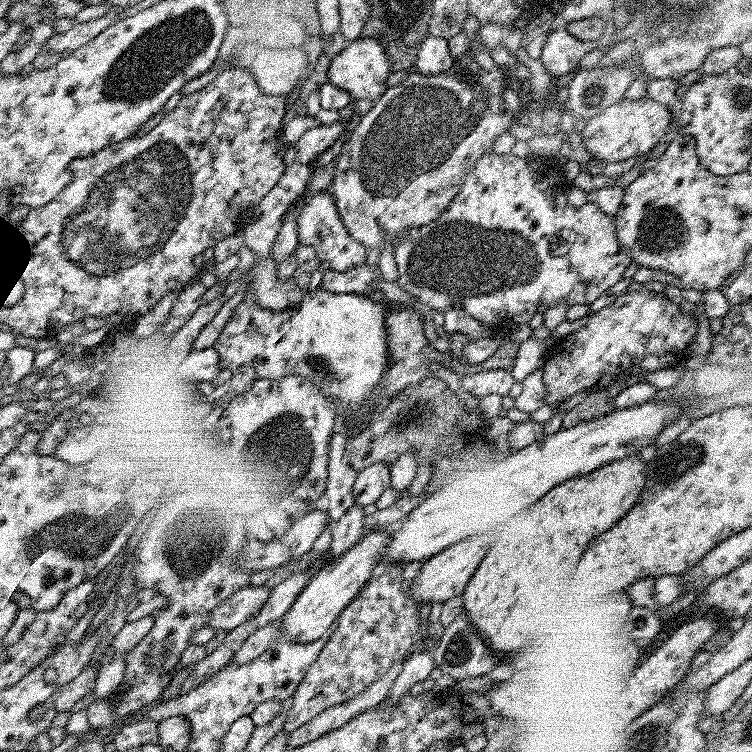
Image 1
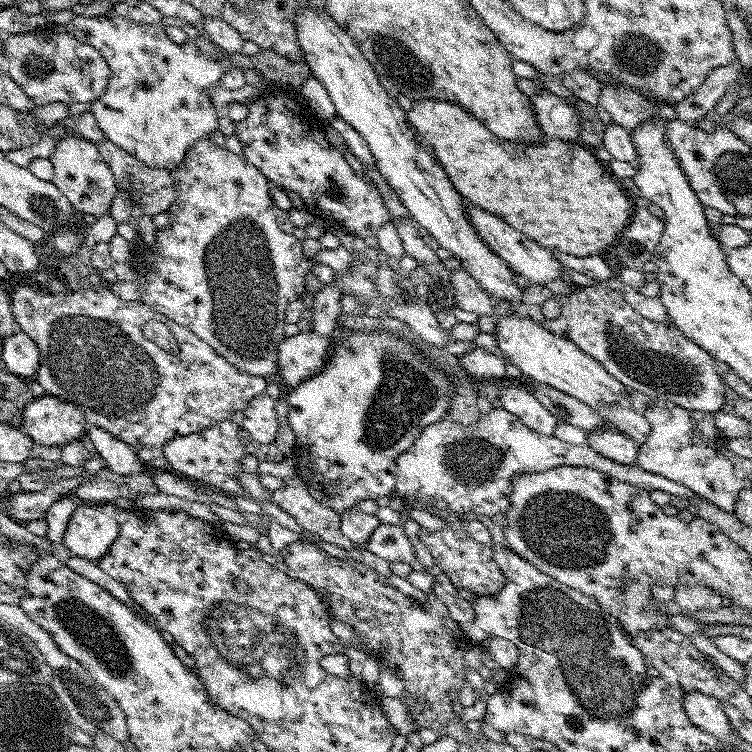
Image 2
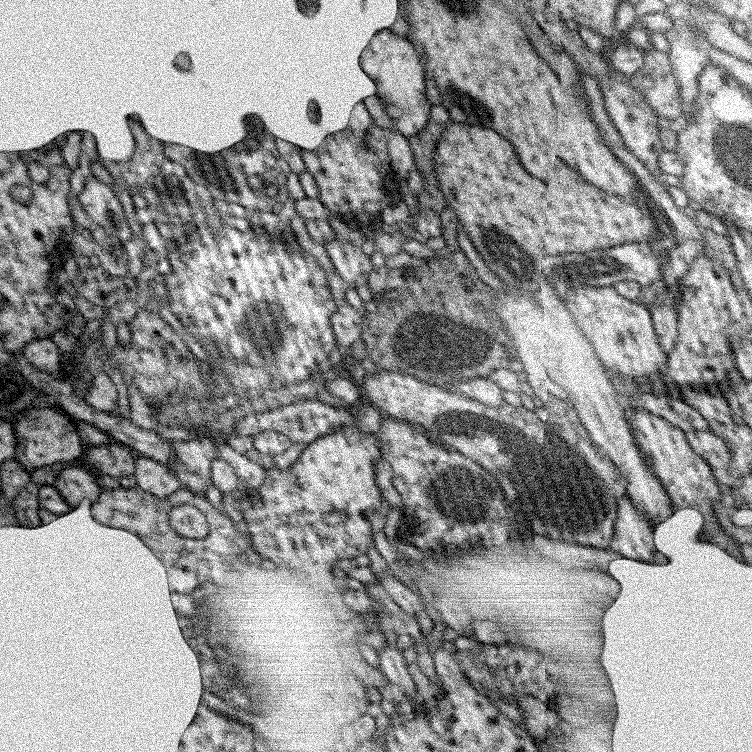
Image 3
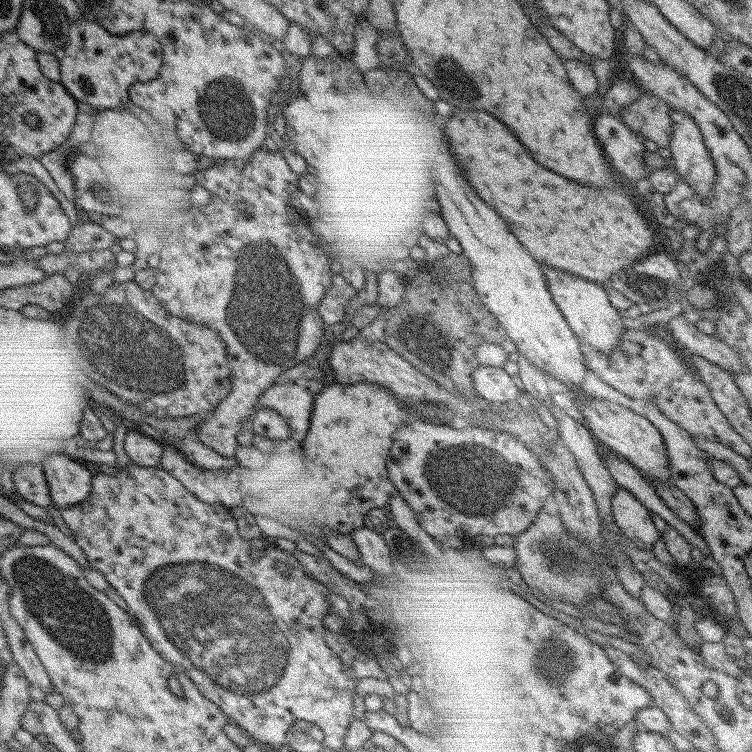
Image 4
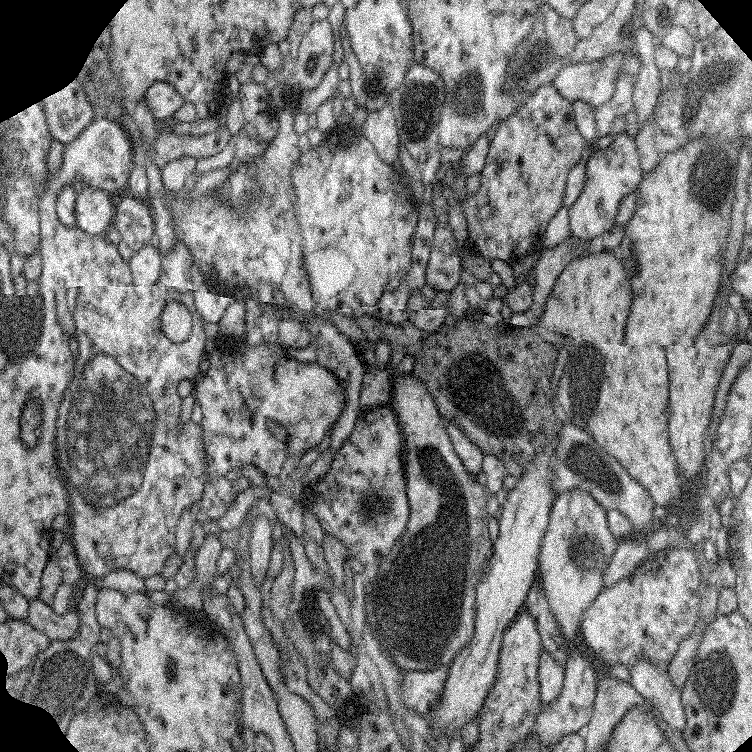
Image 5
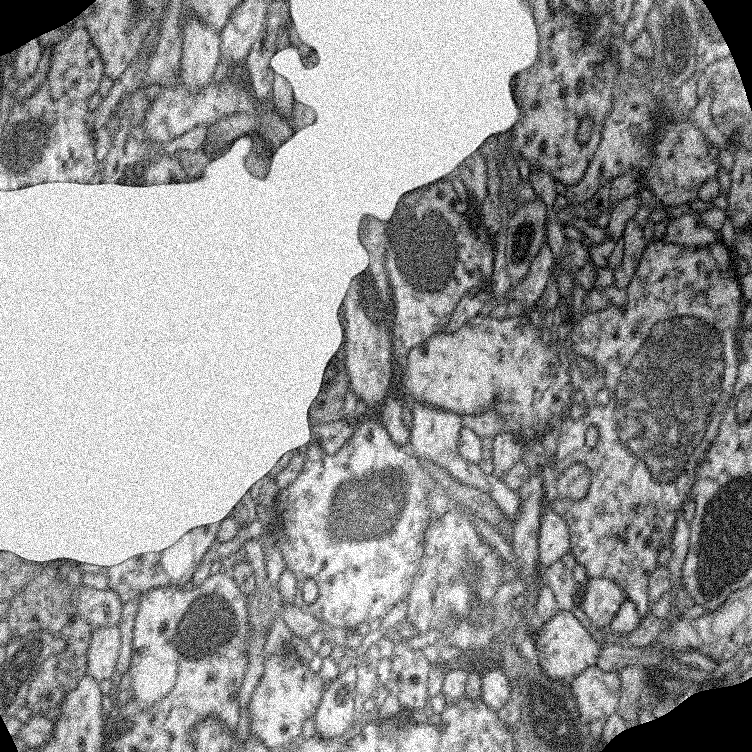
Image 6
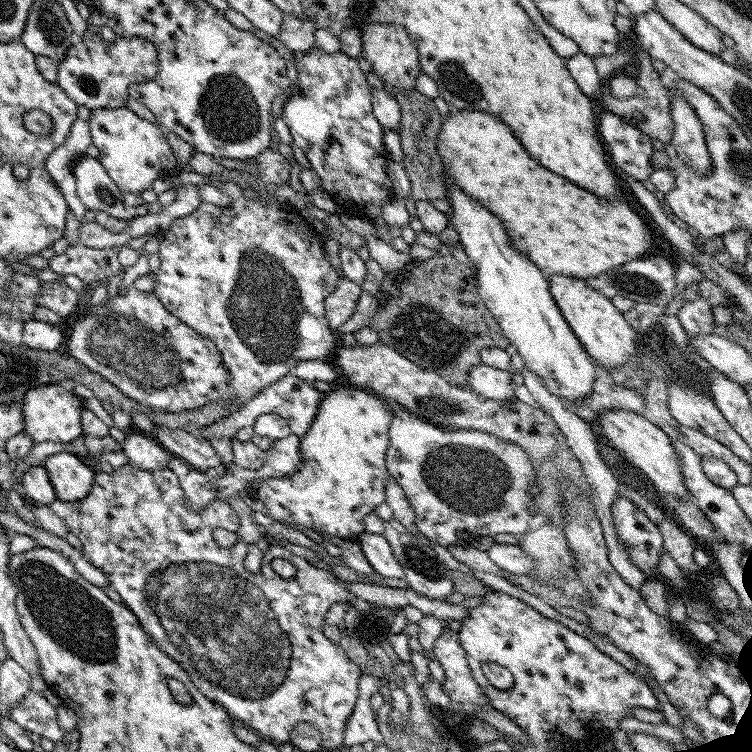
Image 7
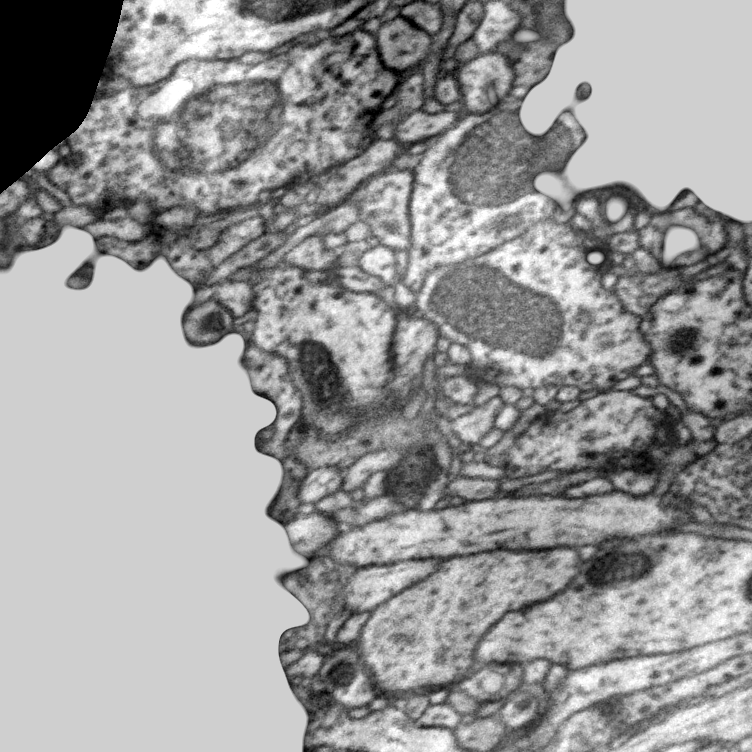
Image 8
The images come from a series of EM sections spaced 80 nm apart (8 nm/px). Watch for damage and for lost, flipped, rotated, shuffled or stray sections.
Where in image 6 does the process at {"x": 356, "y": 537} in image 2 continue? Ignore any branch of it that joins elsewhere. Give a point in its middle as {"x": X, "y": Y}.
{"x": 529, "y": 291}

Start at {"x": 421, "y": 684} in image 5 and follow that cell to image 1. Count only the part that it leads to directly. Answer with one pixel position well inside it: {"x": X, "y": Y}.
{"x": 238, "y": 608}

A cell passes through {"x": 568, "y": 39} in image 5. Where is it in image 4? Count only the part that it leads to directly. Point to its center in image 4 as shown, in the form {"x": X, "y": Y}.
{"x": 251, "y": 6}

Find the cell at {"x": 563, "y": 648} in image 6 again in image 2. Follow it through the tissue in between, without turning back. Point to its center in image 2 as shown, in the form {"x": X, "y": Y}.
{"x": 50, "y": 422}

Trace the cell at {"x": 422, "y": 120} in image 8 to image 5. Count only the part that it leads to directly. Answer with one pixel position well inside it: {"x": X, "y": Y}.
{"x": 145, "y": 264}

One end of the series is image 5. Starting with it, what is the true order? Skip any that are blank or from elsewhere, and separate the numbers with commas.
5, 3, 6, 7, 4, 1, 8, 2

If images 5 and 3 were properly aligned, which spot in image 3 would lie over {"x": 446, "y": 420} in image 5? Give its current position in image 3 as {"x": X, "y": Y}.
{"x": 441, "y": 384}

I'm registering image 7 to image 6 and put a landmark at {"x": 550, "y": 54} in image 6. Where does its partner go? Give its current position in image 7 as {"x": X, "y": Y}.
{"x": 581, "y": 679}

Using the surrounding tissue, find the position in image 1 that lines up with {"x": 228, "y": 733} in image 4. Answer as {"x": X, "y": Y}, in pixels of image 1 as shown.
{"x": 19, "y": 216}

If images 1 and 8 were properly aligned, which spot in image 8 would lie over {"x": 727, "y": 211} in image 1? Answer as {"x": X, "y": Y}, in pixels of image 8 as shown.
{"x": 749, "y": 351}

